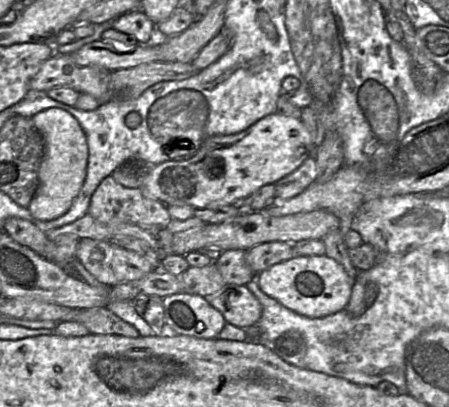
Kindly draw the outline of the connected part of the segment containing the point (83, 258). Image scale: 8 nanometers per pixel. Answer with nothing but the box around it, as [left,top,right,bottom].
[76,238,158,287]

